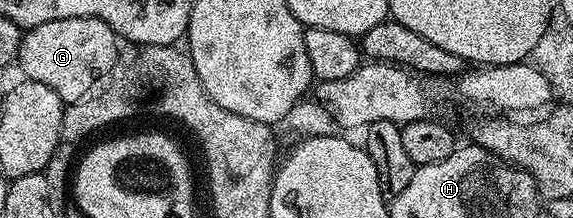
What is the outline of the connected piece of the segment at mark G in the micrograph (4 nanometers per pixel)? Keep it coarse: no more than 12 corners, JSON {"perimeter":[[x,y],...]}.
{"perimeter":[[98,18],[51,20],[21,35],[16,65],[68,104],[115,64]]}

